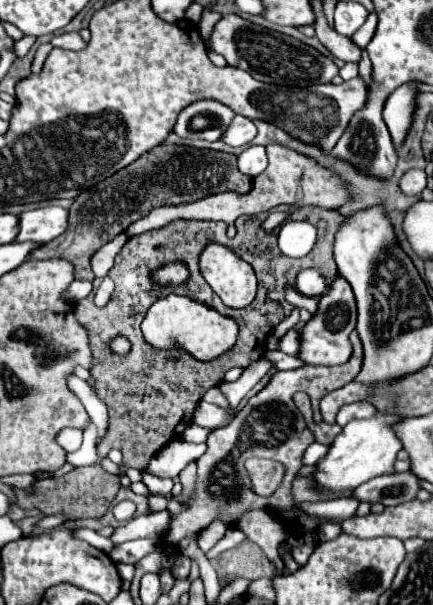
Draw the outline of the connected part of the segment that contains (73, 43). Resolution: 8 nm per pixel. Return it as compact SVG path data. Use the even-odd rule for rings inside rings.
M77 31L73 33L63 33L63 35L55 35L51 41L53 47L61 47L61 49L71 49L71 51L79 51L85 47L85 41L81 39L81 35Z

